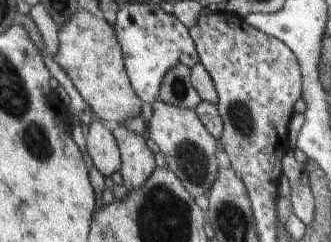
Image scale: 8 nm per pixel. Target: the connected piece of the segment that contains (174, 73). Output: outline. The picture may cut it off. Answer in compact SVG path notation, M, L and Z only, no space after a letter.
M176 65L167 70L160 85L159 99L181 109L195 109L202 100L192 86L191 69Z

